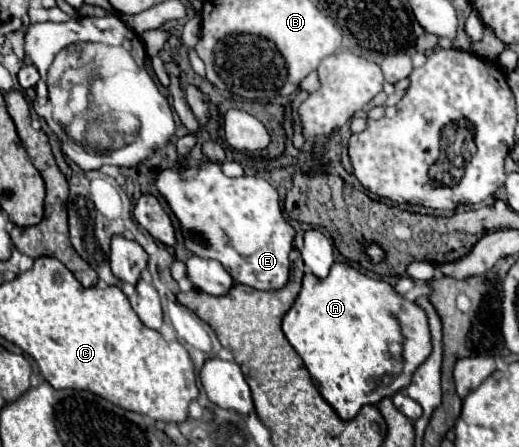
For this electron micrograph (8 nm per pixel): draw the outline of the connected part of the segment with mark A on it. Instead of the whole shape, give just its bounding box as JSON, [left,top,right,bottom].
[283,262,431,420]

